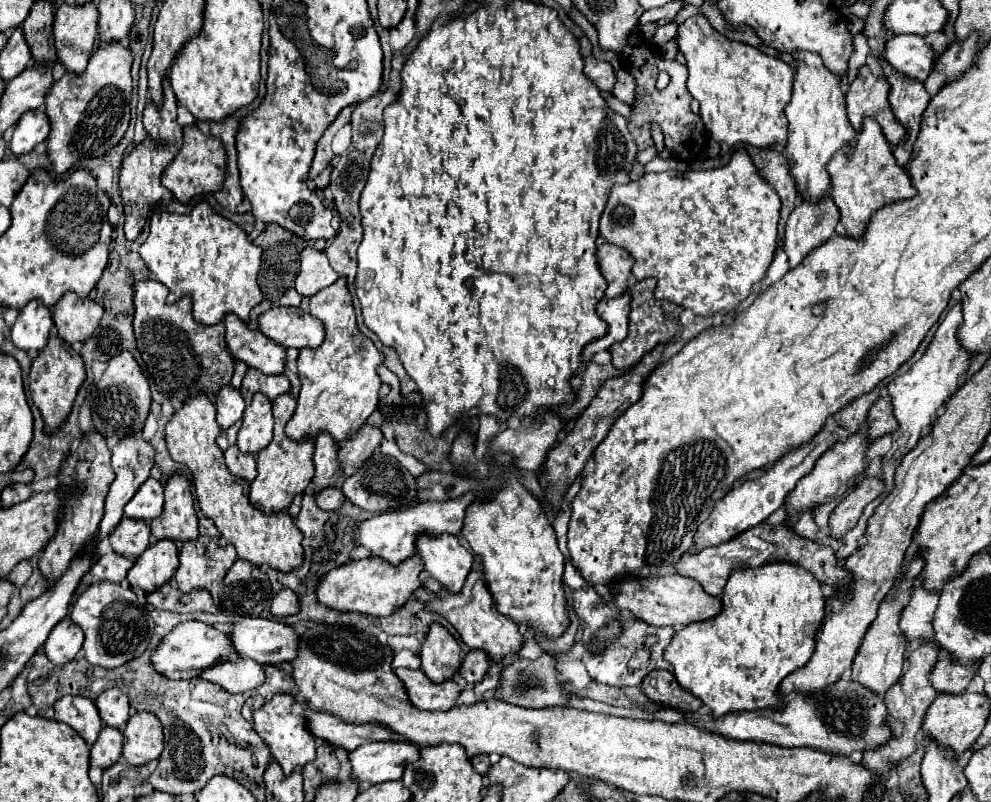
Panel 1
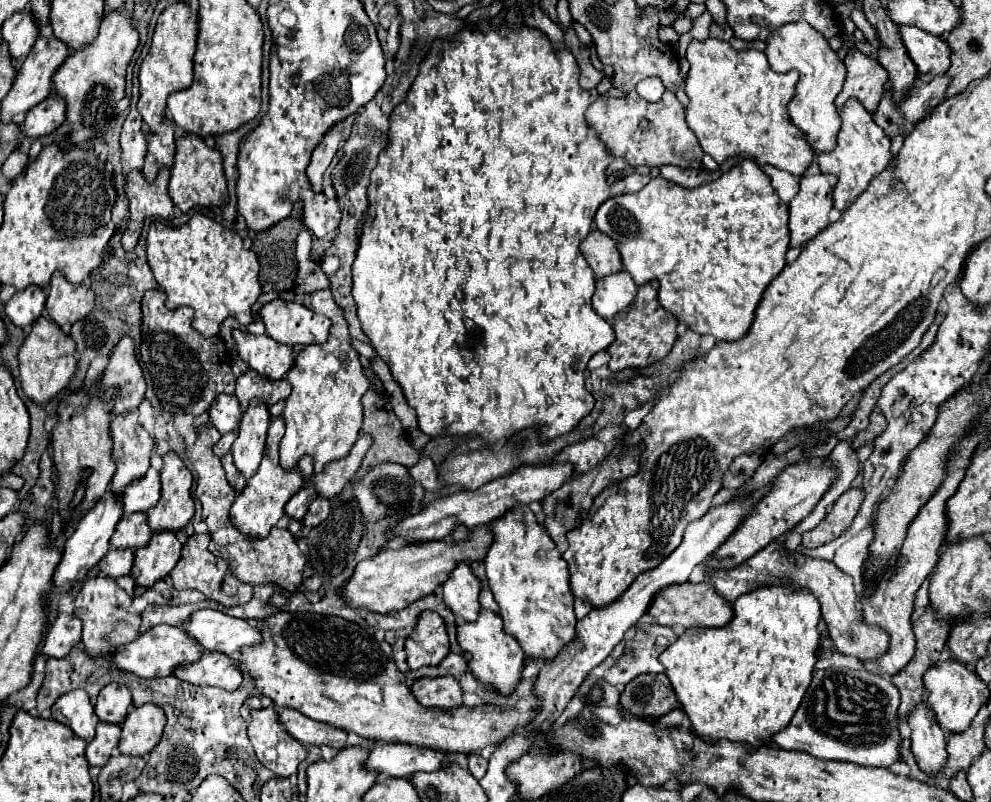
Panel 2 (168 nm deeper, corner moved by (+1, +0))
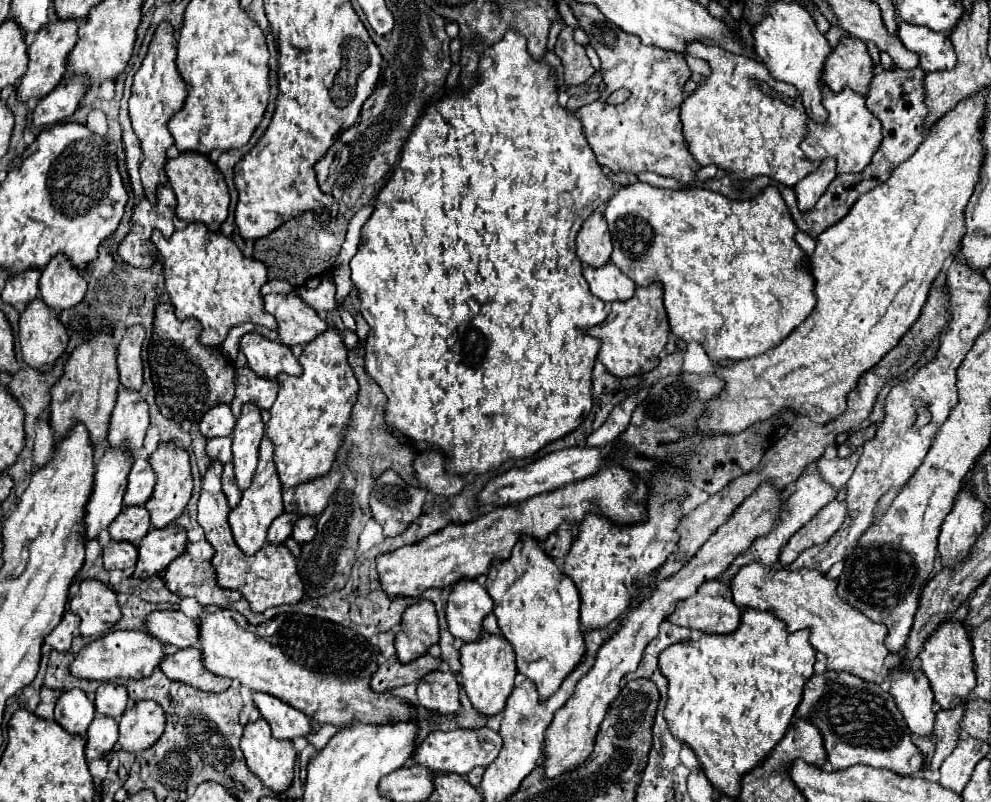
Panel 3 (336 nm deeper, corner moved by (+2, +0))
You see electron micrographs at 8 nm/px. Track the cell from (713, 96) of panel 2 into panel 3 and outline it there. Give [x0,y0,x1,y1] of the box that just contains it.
[680,42,818,188]

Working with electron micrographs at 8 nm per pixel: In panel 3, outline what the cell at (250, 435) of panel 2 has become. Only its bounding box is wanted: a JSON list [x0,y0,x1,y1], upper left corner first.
[232,402,264,490]

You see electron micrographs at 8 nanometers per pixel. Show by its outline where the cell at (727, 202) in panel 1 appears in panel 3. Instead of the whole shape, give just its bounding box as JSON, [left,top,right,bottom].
[604,182,816,362]

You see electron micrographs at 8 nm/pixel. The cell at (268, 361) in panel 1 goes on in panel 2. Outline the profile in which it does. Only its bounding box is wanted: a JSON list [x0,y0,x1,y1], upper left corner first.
[233,330,295,380]

